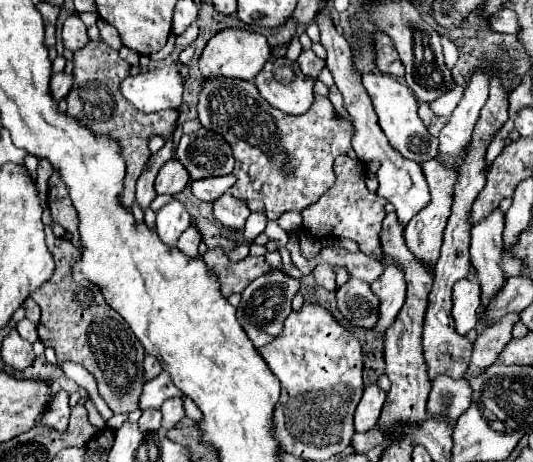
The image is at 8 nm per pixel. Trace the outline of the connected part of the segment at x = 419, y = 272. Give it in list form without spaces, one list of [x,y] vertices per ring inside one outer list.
[[[395,212],[388,213],[383,221],[381,231],[381,247],[383,247],[383,261],[397,261],[403,267],[405,281],[407,281],[407,299],[403,309],[399,311],[399,317],[395,319],[395,325],[387,329],[385,333],[385,363],[387,363],[387,377],[391,379],[391,389],[387,393],[387,401],[381,411],[381,425],[391,423],[421,423],[427,419],[427,395],[431,389],[431,383],[427,379],[427,365],[423,359],[421,349],[421,331],[423,331],[423,315],[427,309],[427,295],[433,285],[433,271],[429,271],[423,263],[419,263],[405,247],[405,239],[401,233],[399,219]]]

